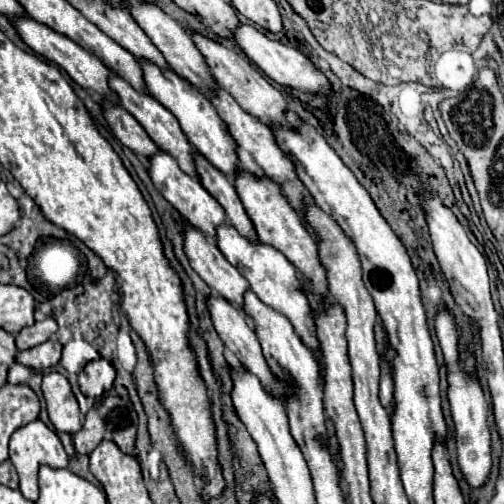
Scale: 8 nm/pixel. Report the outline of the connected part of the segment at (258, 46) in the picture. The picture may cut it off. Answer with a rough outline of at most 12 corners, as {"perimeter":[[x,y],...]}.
{"perimeter":[[238,24],[234,42],[276,84],[328,92],[300,50]]}

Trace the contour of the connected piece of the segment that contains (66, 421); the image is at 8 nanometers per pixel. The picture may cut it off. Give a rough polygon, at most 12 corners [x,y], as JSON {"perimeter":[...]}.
{"perimeter":[[46,372],[42,394],[56,430],[74,434],[82,414],[66,376]]}

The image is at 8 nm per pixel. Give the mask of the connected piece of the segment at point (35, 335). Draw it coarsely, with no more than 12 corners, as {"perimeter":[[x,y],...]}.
{"perimeter":[[54,318],[34,322],[16,334],[18,350],[50,340],[58,330]]}

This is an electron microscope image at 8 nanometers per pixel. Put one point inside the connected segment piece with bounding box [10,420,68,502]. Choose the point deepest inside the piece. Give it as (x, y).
(35, 444)

